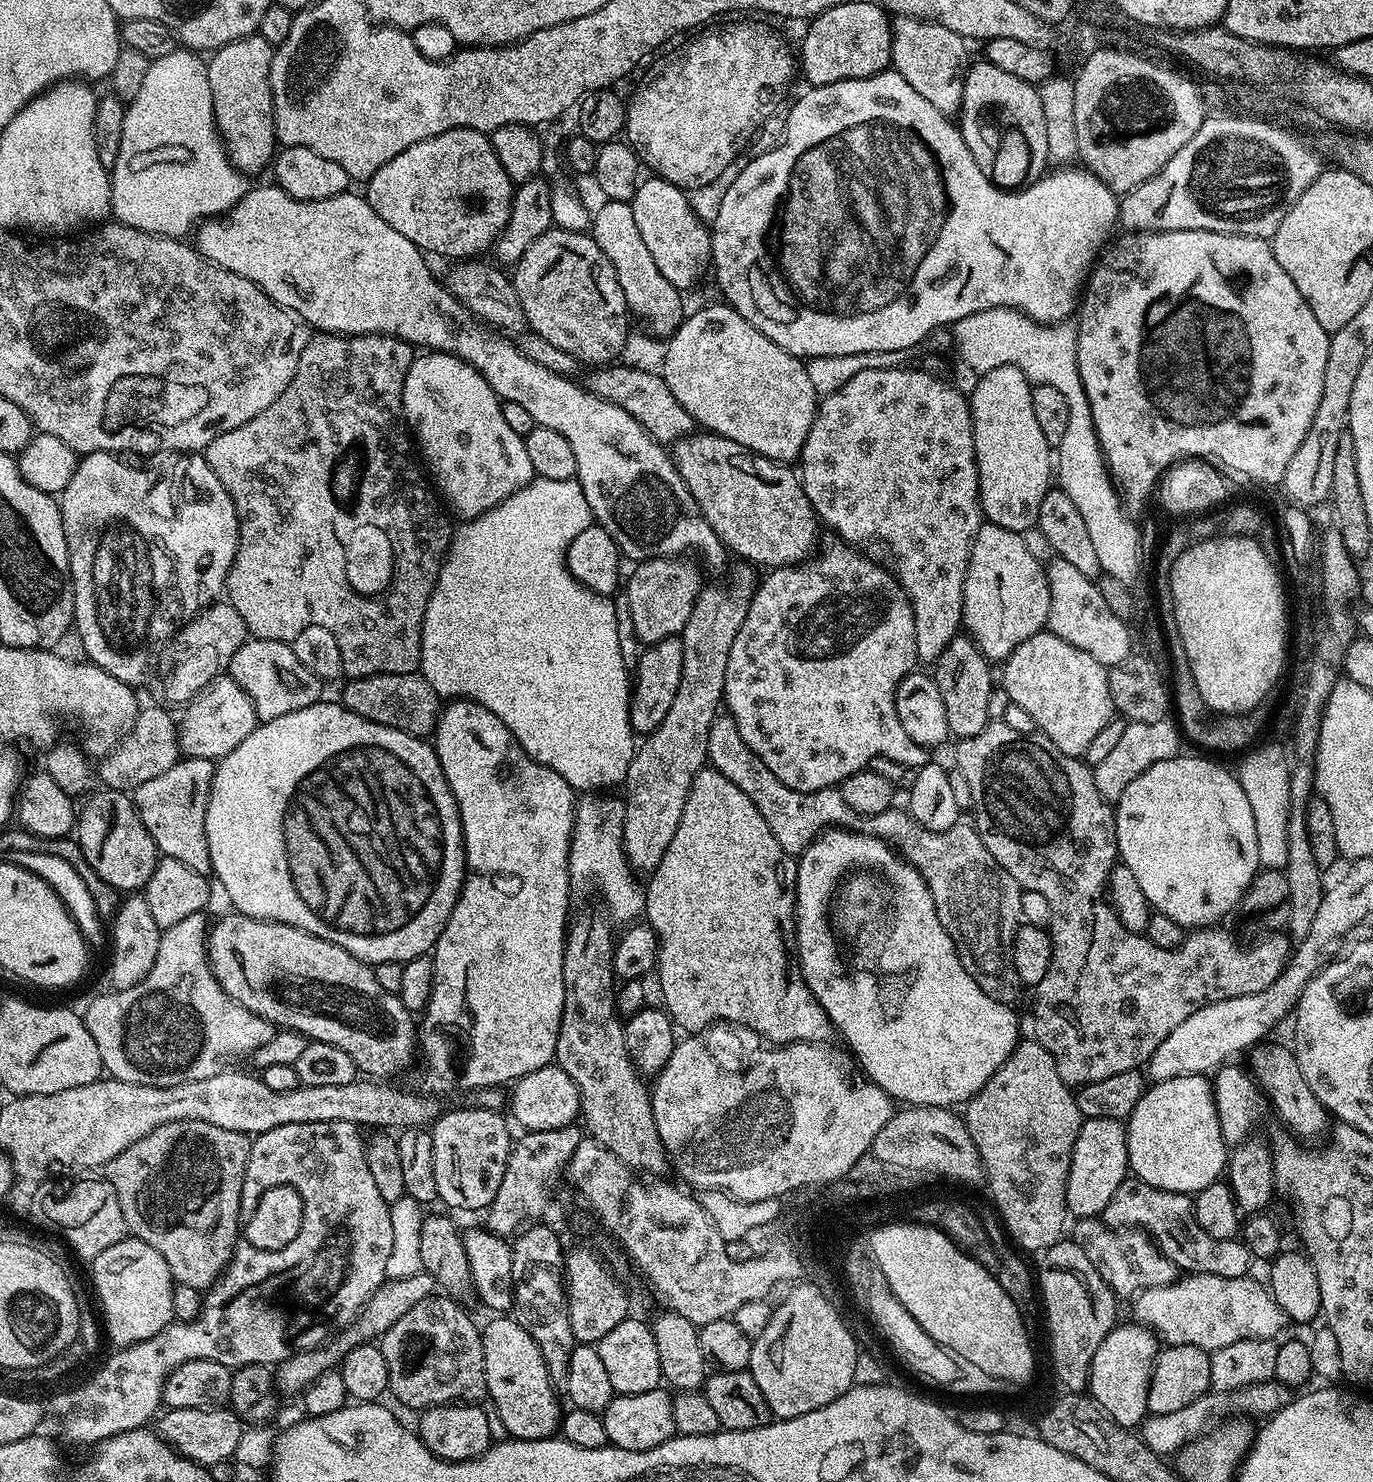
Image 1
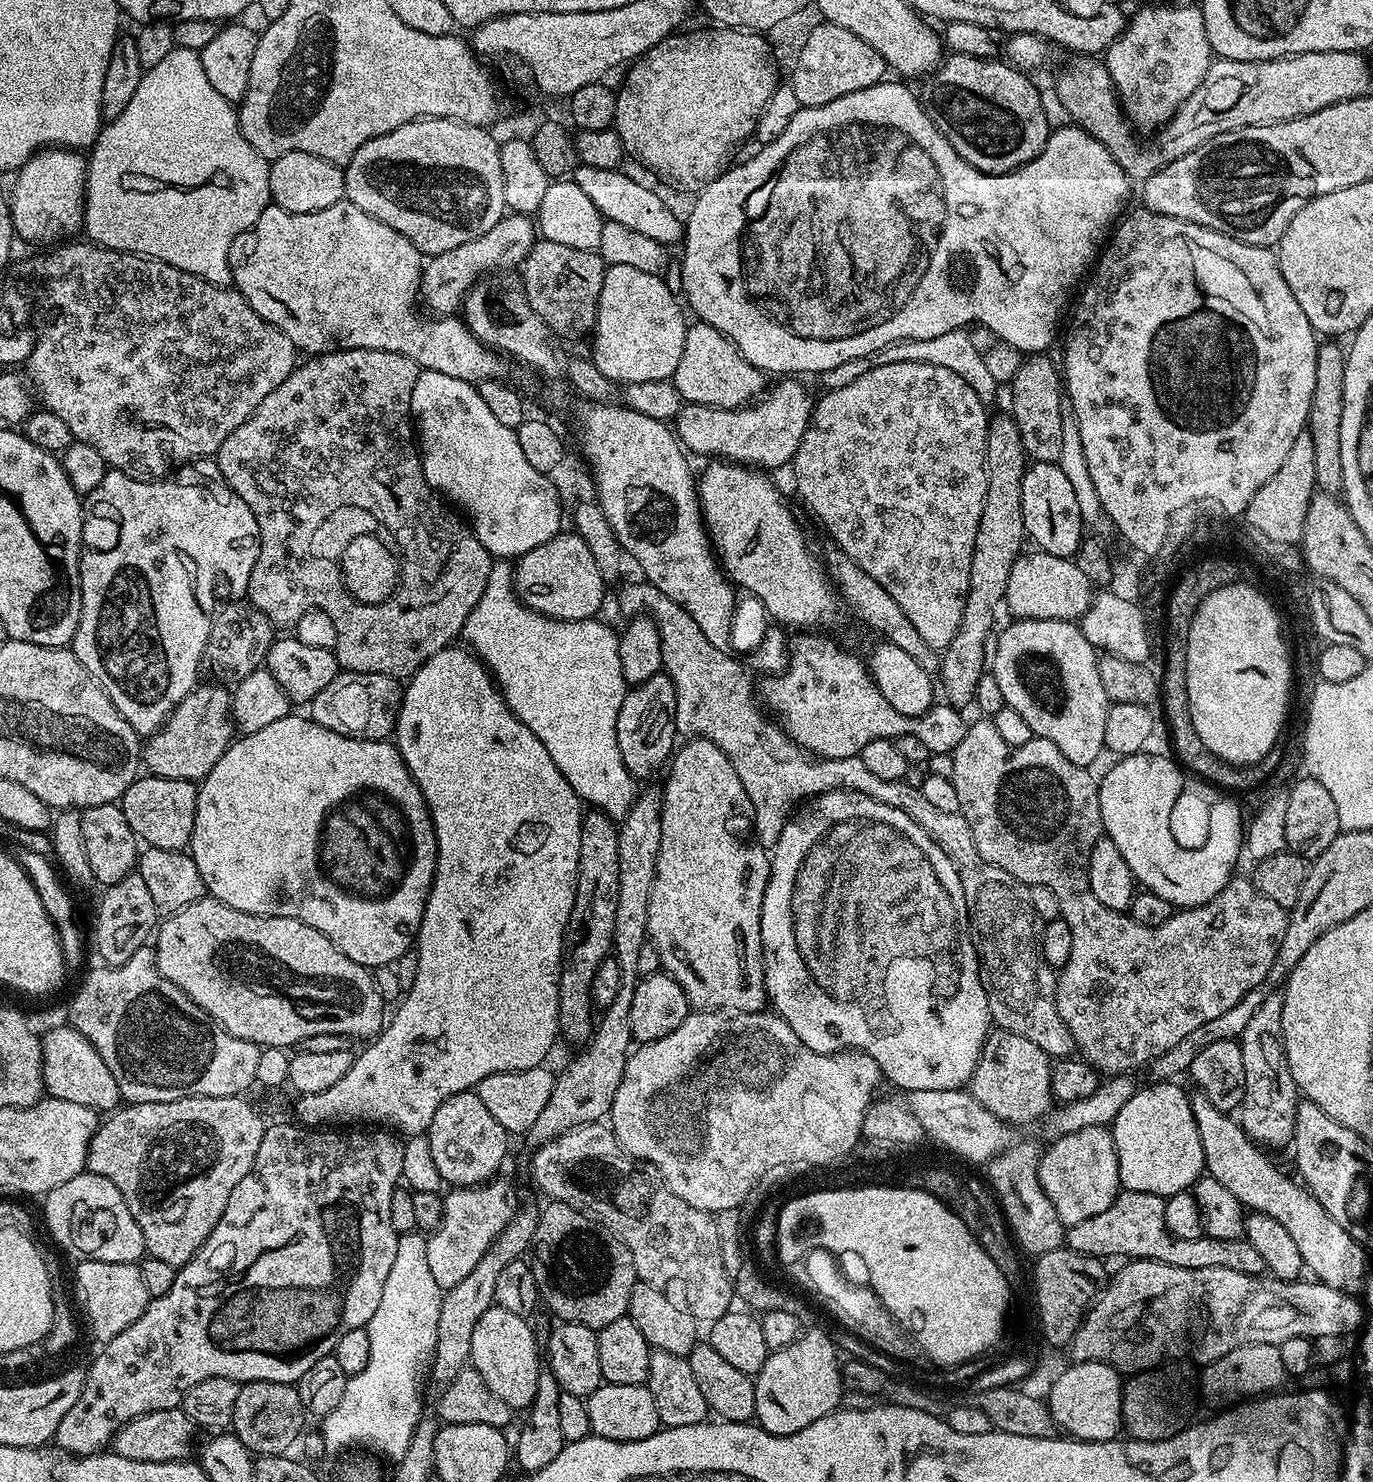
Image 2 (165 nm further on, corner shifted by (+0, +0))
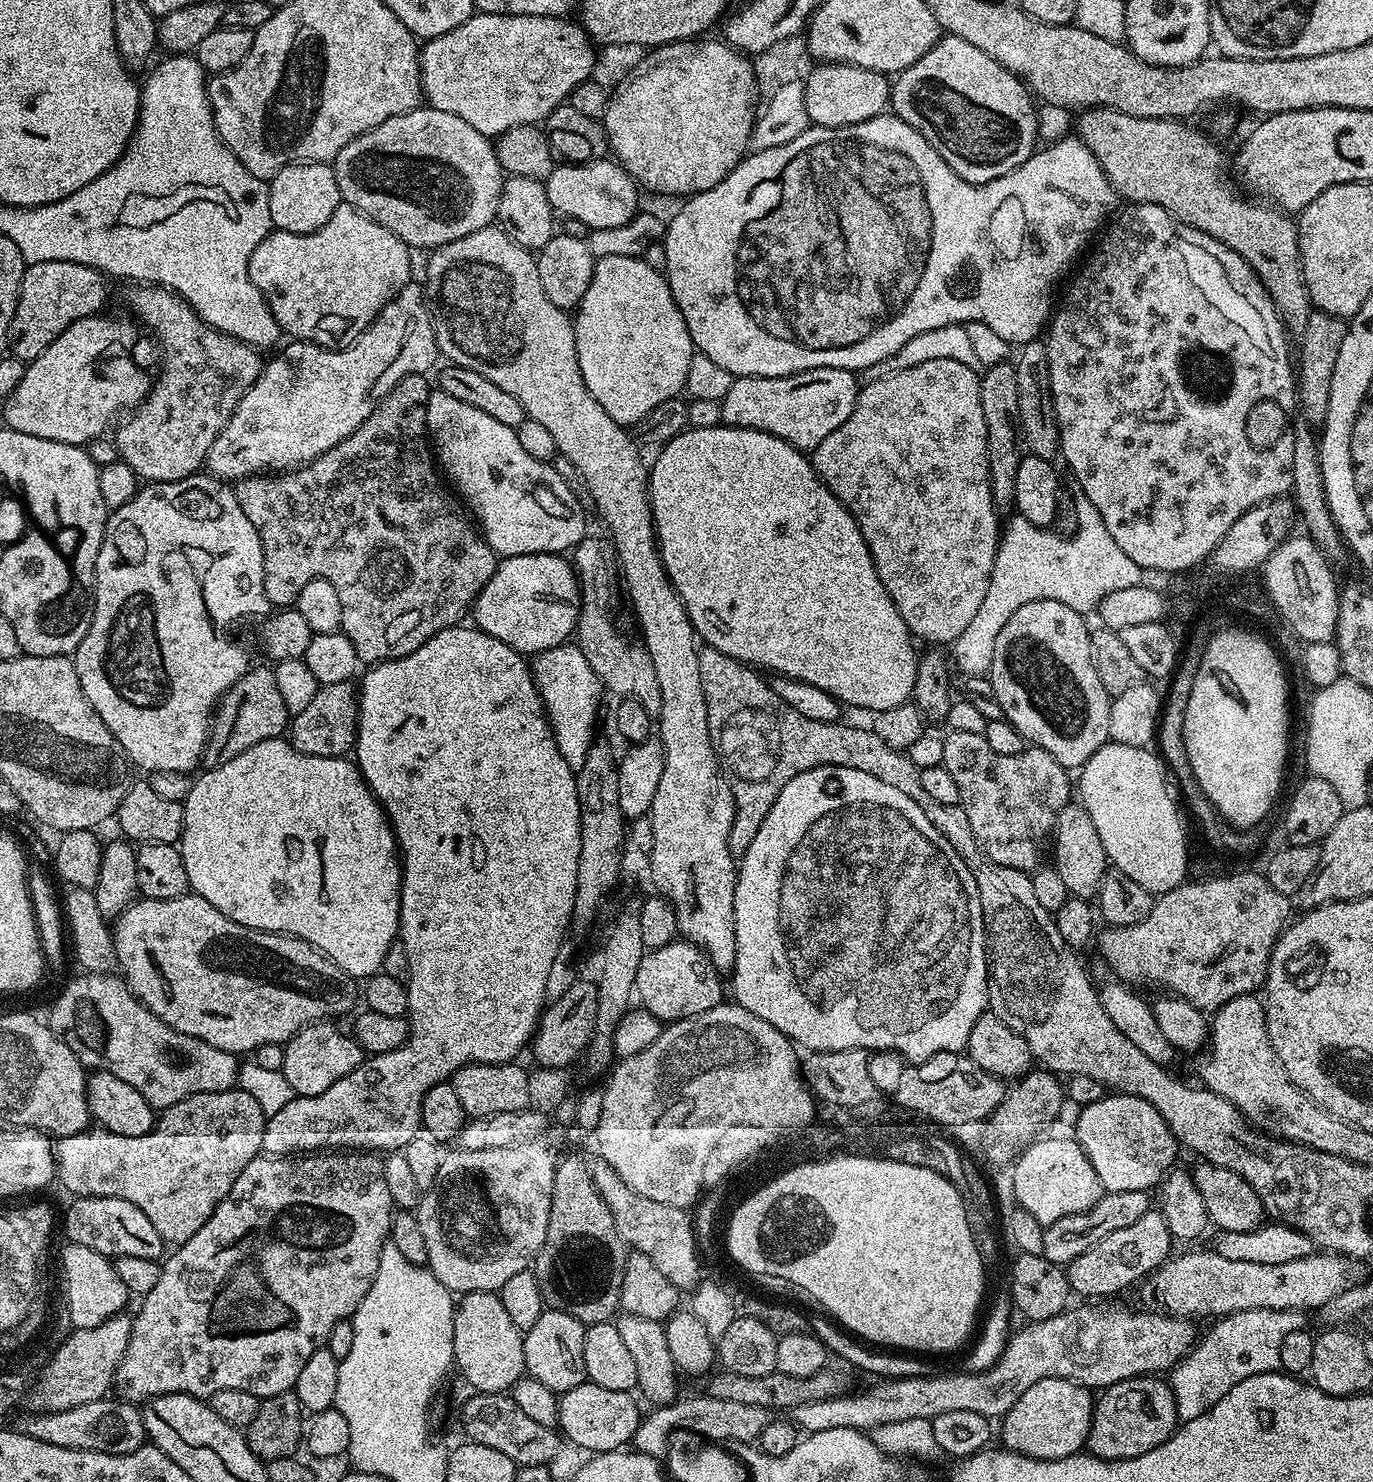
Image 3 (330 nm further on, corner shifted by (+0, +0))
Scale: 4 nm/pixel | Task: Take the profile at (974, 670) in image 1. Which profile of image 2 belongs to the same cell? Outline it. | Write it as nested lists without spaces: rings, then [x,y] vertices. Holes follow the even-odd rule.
[[[1010,414],[993,415],[988,422],[986,442],[986,498],[982,506],[982,518],[978,522],[978,538],[974,538],[974,558],[970,558],[970,586],[966,594],[966,606],[958,634],[954,634],[954,642],[943,649],[938,673],[938,680],[944,683],[944,692],[949,696],[945,697],[956,706],[973,703],[979,678],[986,672],[986,653],[990,648],[992,627],[996,624],[996,611],[1004,604],[1010,570],[1026,548],[1022,518],[1022,478],[1025,467],[1022,434],[1015,418]]]

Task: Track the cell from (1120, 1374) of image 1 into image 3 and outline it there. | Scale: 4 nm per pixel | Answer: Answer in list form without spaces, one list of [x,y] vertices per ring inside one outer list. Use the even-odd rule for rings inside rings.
[[[1042,1378],[1042,1382],[1034,1382],[998,1424],[998,1440],[1010,1452],[1019,1456],[1029,1456],[1039,1460],[1064,1460],[1067,1456],[1075,1456],[1088,1443],[1090,1422],[1092,1421],[1092,1405],[1094,1396],[1083,1384],[1075,1384],[1066,1378]]]

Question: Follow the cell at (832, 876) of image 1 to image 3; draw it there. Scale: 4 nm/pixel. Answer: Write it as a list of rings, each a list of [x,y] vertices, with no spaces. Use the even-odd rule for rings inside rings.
[[[818,766],[814,770],[806,770],[790,778],[790,782],[782,786],[782,794],[774,798],[774,806],[770,806],[770,814],[766,814],[762,827],[758,829],[758,834],[754,837],[754,842],[750,842],[750,850],[746,850],[746,854],[739,861],[734,890],[734,922],[736,923],[736,961],[730,973],[731,999],[746,1010],[750,1010],[750,1014],[758,1014],[758,1018],[770,1022],[770,1026],[777,1028],[782,1035],[792,1041],[793,1045],[801,1049],[804,1047],[804,1050],[813,1052],[833,1052],[834,1050],[867,1048],[877,1052],[896,1052],[909,1062],[929,1060],[932,1056],[937,1056],[939,1052],[960,1052],[967,1049],[970,1030],[974,1030],[974,1022],[978,1022],[980,1015],[988,1008],[988,954],[984,939],[984,915],[978,886],[974,882],[974,874],[970,874],[966,862],[958,858],[958,850],[954,850],[954,846],[946,842],[946,838],[937,830],[934,822],[930,822],[930,818],[922,814],[922,806],[918,806],[914,798],[902,794],[902,790],[874,778],[874,774],[864,773],[863,770],[854,770],[850,766]]]

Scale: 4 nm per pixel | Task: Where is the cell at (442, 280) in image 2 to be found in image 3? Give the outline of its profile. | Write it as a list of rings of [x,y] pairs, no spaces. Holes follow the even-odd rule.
[[[410,282],[406,286],[402,286],[402,290],[398,290],[398,294],[393,300],[384,304],[384,309],[376,315],[374,322],[370,322],[367,330],[353,344],[348,344],[345,348],[321,348],[319,344],[311,342],[288,342],[288,345],[272,361],[269,359],[260,372],[260,377],[254,382],[254,386],[250,386],[250,390],[246,390],[246,394],[238,402],[234,414],[228,420],[228,425],[220,431],[218,438],[214,438],[214,446],[210,446],[208,451],[207,471],[222,481],[239,482],[246,476],[279,474],[303,468],[305,464],[317,460],[322,454],[326,454],[326,450],[338,446],[338,442],[342,442],[347,436],[354,434],[354,430],[358,430],[358,426],[362,426],[362,422],[366,418],[370,418],[376,405],[384,399],[386,394],[390,394],[390,390],[394,390],[394,386],[398,386],[398,382],[402,382],[402,378],[428,374],[435,360],[438,360],[436,335],[432,329],[432,317],[424,299],[424,289],[419,283]]]

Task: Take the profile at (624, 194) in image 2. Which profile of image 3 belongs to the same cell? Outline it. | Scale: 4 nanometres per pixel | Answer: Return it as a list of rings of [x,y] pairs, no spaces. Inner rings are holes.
[[[605,158],[603,160],[591,160],[585,164],[570,164],[560,162],[553,167],[548,175],[544,189],[550,198],[550,206],[553,213],[569,216],[572,220],[577,220],[580,224],[585,224],[585,229],[609,228],[610,226],[626,226],[638,215],[641,193],[638,191],[638,185],[632,179],[632,175],[616,163],[615,159]]]

